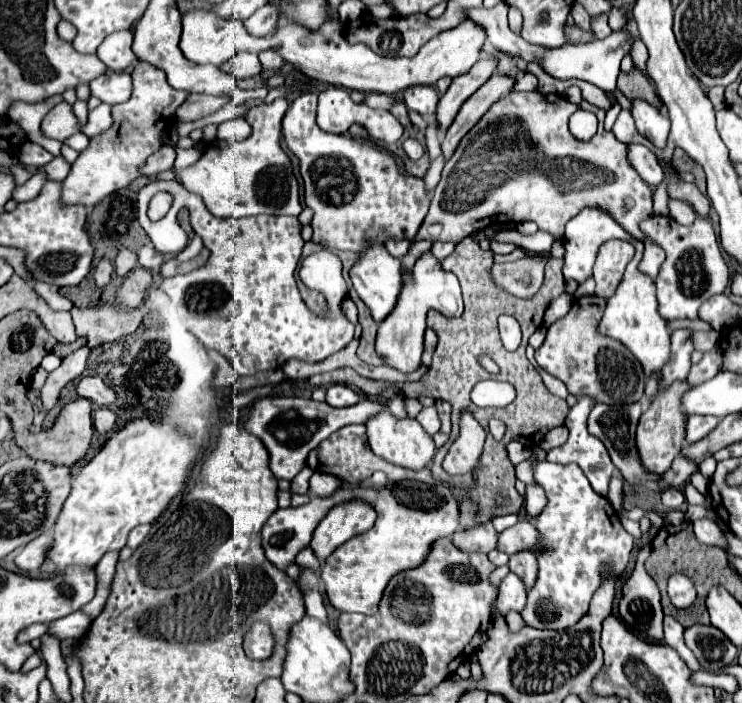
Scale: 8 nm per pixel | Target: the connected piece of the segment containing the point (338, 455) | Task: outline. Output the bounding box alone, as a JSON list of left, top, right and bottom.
[308,425,434,485]

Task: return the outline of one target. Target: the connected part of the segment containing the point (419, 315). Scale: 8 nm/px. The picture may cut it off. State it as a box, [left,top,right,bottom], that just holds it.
[376,259,462,373]

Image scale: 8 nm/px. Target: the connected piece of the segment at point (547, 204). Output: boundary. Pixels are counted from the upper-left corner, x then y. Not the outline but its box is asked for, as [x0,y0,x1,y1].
[416,91,664,279]

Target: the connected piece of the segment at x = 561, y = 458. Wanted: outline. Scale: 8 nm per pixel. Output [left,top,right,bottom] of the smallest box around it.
[548,399,614,497]

